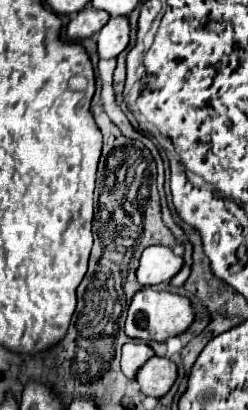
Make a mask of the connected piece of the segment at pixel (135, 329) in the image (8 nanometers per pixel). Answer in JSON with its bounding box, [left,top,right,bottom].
[126,289,194,341]

